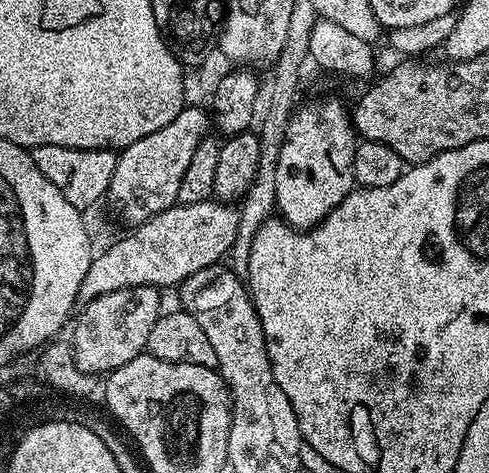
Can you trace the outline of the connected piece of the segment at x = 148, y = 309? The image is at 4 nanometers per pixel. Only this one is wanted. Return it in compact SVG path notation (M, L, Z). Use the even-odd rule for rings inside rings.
M133 286L101 294L95 300L86 301L74 317L75 329L69 336L72 356L83 372L106 374L133 362L144 355L150 331L159 320L160 289L149 286Z

